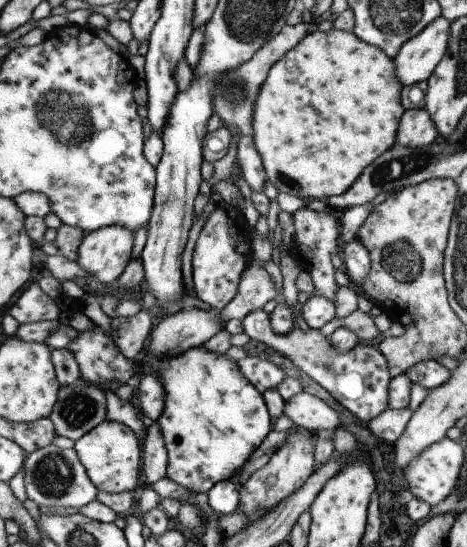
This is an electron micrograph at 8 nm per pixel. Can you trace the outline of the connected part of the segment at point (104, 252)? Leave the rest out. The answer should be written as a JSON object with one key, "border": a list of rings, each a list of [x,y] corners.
{"border":[[[122,224],[107,225],[99,230],[87,233],[80,246],[80,260],[79,264],[82,266],[84,272],[87,272],[89,276],[96,277],[100,283],[110,284],[116,286],[116,281],[120,280],[121,275],[124,274],[128,264],[132,260],[131,254],[133,254],[133,246],[135,246],[135,236],[133,231]]]}

